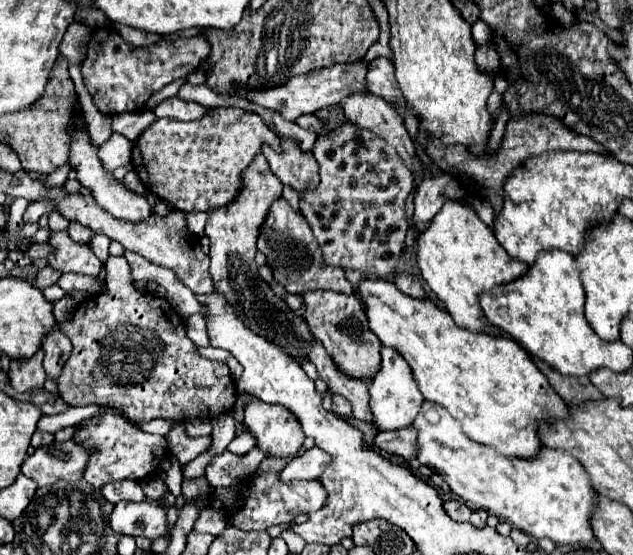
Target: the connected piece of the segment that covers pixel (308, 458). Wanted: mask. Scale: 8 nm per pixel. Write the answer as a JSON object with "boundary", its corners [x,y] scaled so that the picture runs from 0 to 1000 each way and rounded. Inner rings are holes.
{"boundary":[[[493,805],[455,831],[455,838],[442,849],[442,867],[458,870],[464,863],[483,863],[483,867],[502,863],[518,834],[521,834],[521,823],[502,805]]]}

